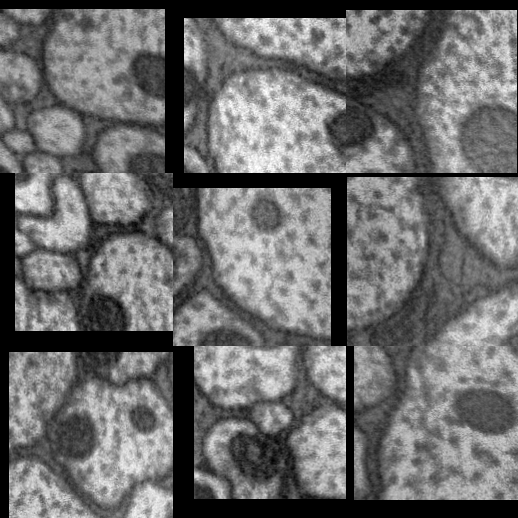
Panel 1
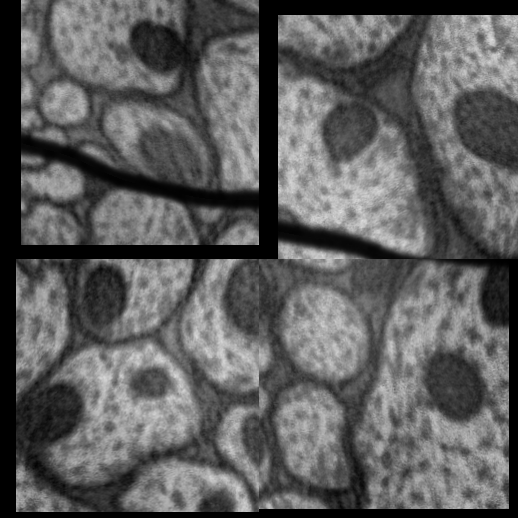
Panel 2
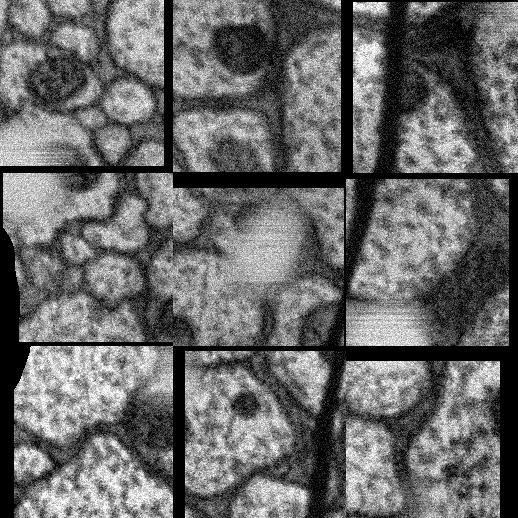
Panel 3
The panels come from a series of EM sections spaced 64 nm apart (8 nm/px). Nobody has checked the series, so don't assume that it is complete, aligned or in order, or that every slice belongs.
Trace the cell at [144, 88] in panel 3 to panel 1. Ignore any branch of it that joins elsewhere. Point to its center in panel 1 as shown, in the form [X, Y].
[58, 131]

